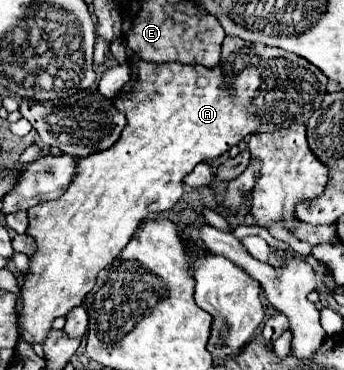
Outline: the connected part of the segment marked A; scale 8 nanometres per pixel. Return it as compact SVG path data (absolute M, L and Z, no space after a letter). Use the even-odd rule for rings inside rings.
M225 37L221 63L211 69L181 63L147 63L133 53L129 53L127 65L131 67L131 79L113 101L117 111L127 117L127 125L117 143L105 151L77 159L75 177L65 195L55 201L43 201L27 211L27 233L35 237L37 253L31 257L31 267L25 273L25 285L21 289L23 311L19 315L19 335L29 343L43 343L53 319L65 317L73 307L83 303L95 285L97 273L121 253L141 221L151 213L171 209L179 201L183 195L183 179L197 163L223 155L257 131L279 131L293 123L305 125L309 115L321 105L327 87L327 77L307 59L237 37Z

